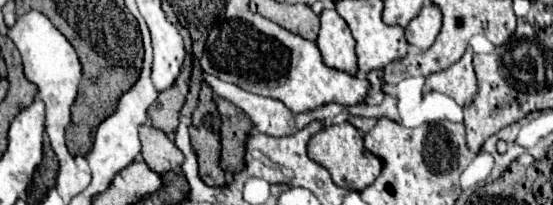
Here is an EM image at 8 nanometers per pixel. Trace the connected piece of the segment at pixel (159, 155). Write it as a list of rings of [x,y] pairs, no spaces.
[[[142,125],[140,141],[142,141],[142,157],[152,171],[164,175],[170,169],[176,169],[182,165],[182,161],[184,161],[182,151],[160,129]]]

